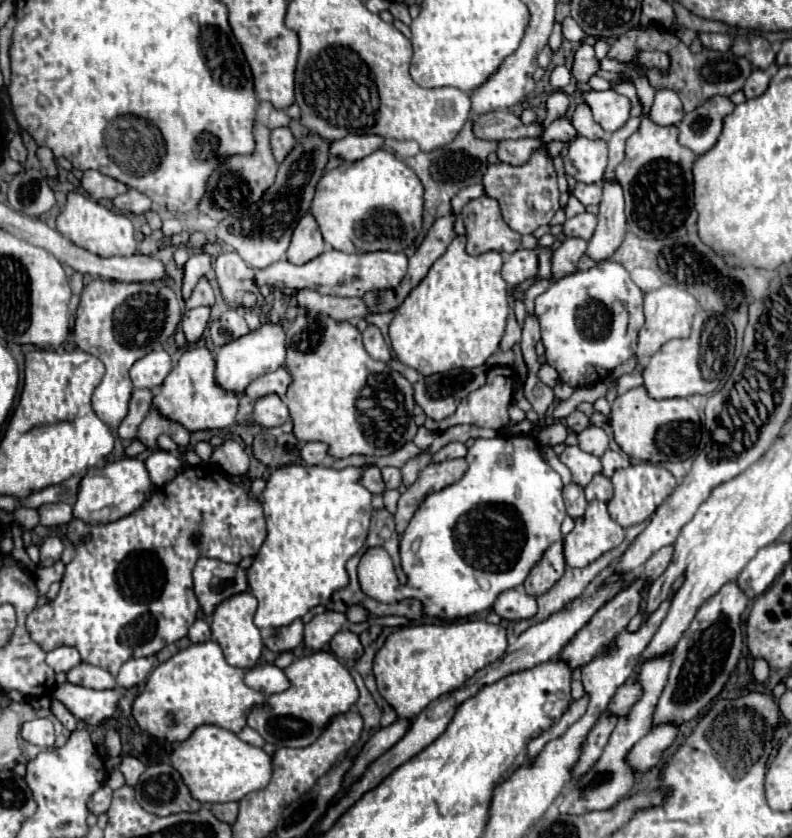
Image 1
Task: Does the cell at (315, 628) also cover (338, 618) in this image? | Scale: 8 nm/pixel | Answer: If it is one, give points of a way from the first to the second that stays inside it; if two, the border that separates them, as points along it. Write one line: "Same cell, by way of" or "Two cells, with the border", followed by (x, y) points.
Same cell, by way of (320, 623)

